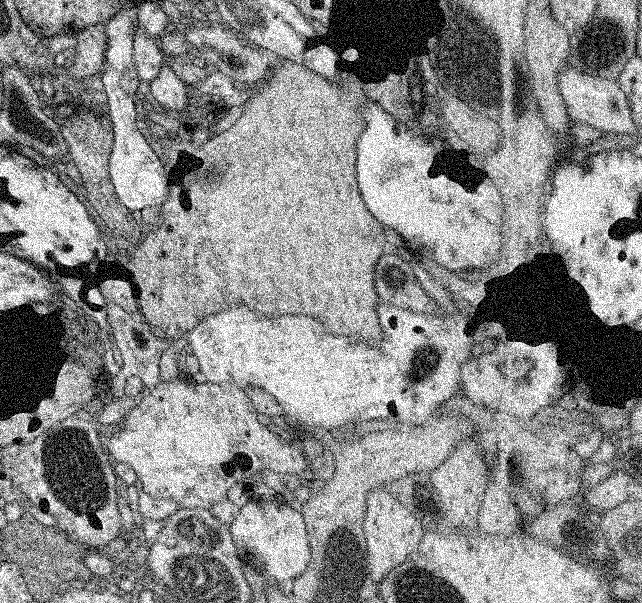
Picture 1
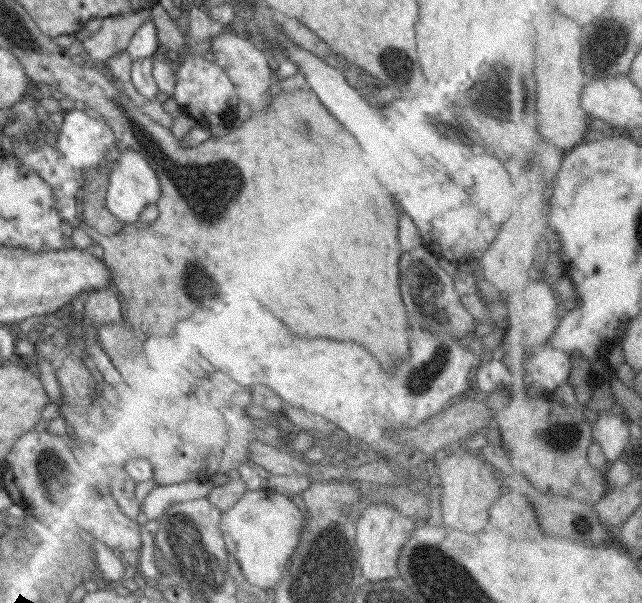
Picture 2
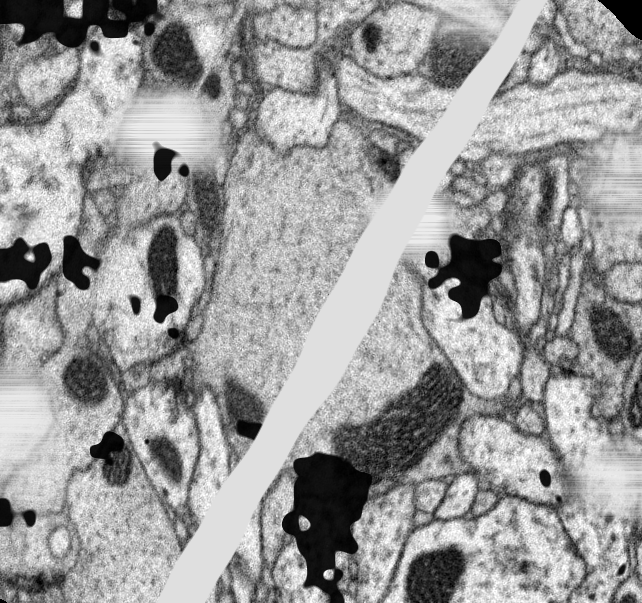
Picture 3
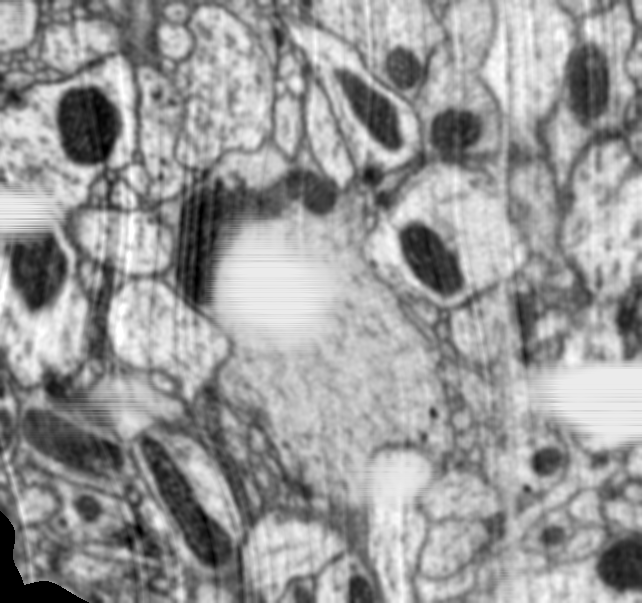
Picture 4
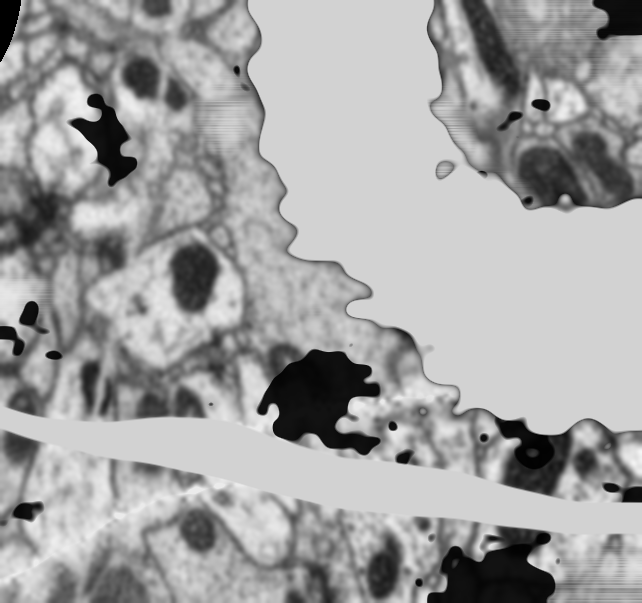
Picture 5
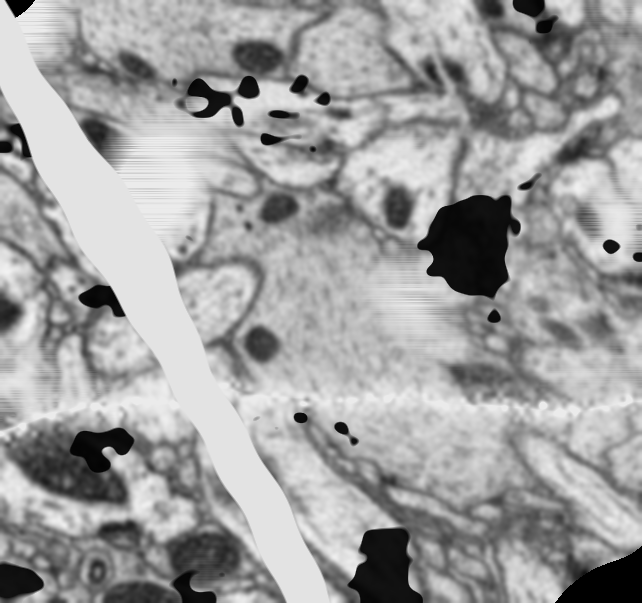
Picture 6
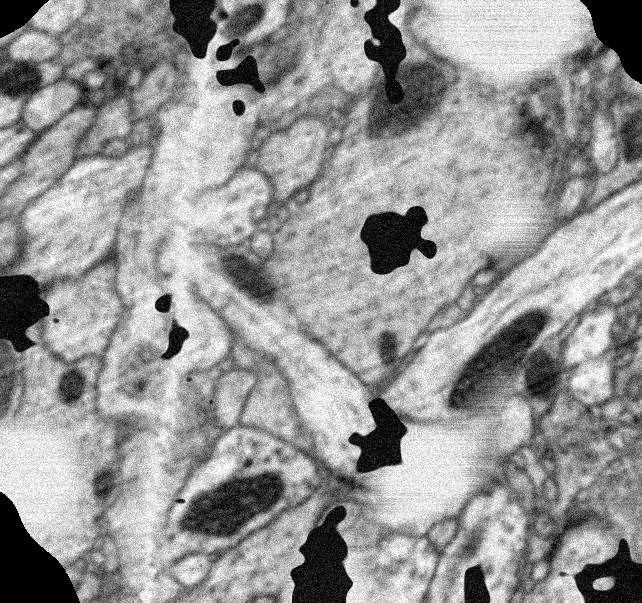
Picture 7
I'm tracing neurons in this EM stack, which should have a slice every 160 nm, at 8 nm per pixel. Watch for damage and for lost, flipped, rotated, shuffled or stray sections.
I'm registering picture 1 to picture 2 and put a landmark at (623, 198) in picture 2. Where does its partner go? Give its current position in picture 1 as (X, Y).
(624, 206)

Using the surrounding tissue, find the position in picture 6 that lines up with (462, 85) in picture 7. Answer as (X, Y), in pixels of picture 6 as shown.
(542, 453)

